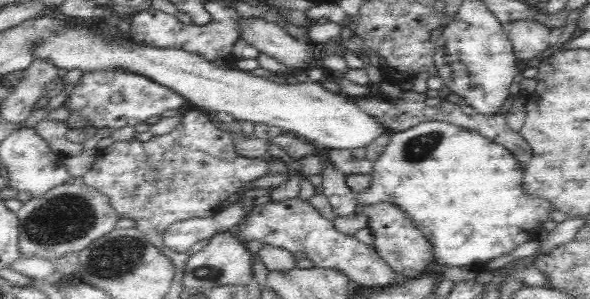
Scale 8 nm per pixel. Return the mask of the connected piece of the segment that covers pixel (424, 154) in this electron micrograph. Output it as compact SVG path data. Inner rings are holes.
M428 120L418 123L408 130L390 133L390 142L380 157L373 163L373 171L370 176L370 188L357 196L357 202L360 206L366 206L366 204L376 204L376 202L382 202L382 200L389 200L398 208L402 209L407 216L415 222L421 234L431 242L435 252L435 263L438 265L472 266L473 264L480 264L481 262L487 263L488 260L498 258L498 256L502 256L502 254L508 254L510 250L514 250L514 248L520 246L520 244L524 244L524 242L535 238L536 232L540 230L540 228L538 228L538 222L551 220L550 210L552 206L550 206L550 203L548 203L546 199L536 199L522 193L522 165L514 159L514 155L512 155L509 150L506 150L506 147L492 142L489 138L482 136L479 132L471 128L458 126L447 120Z

